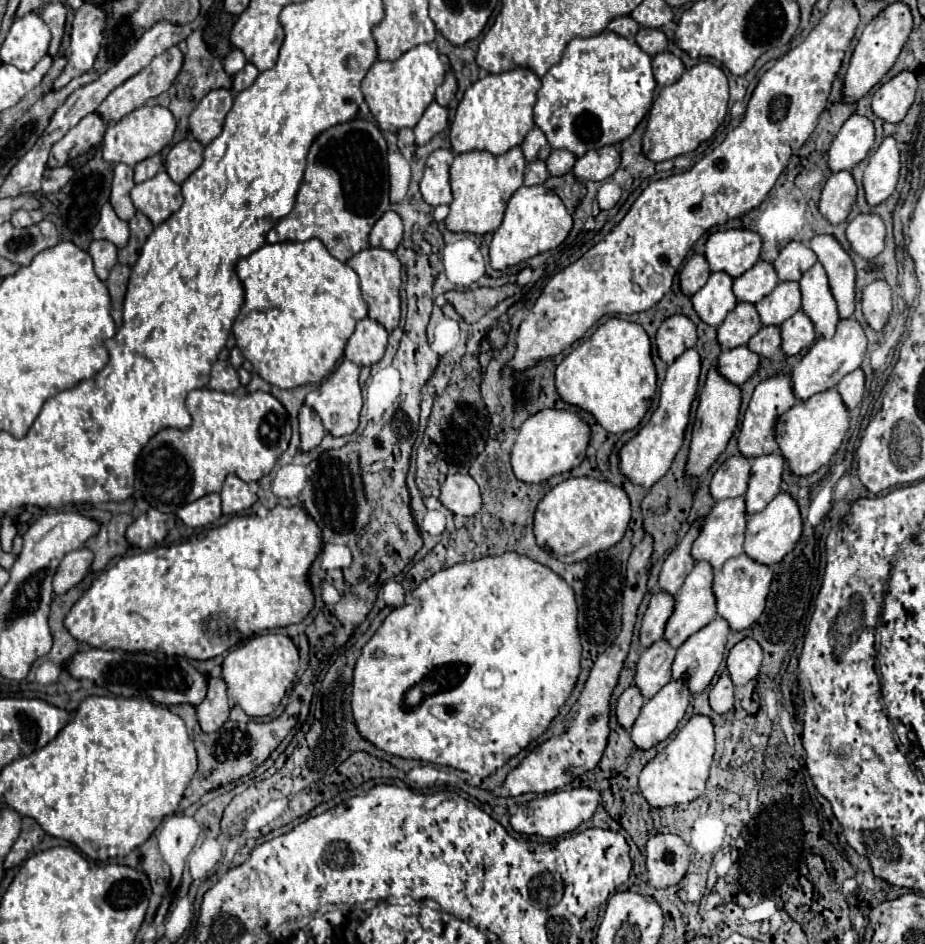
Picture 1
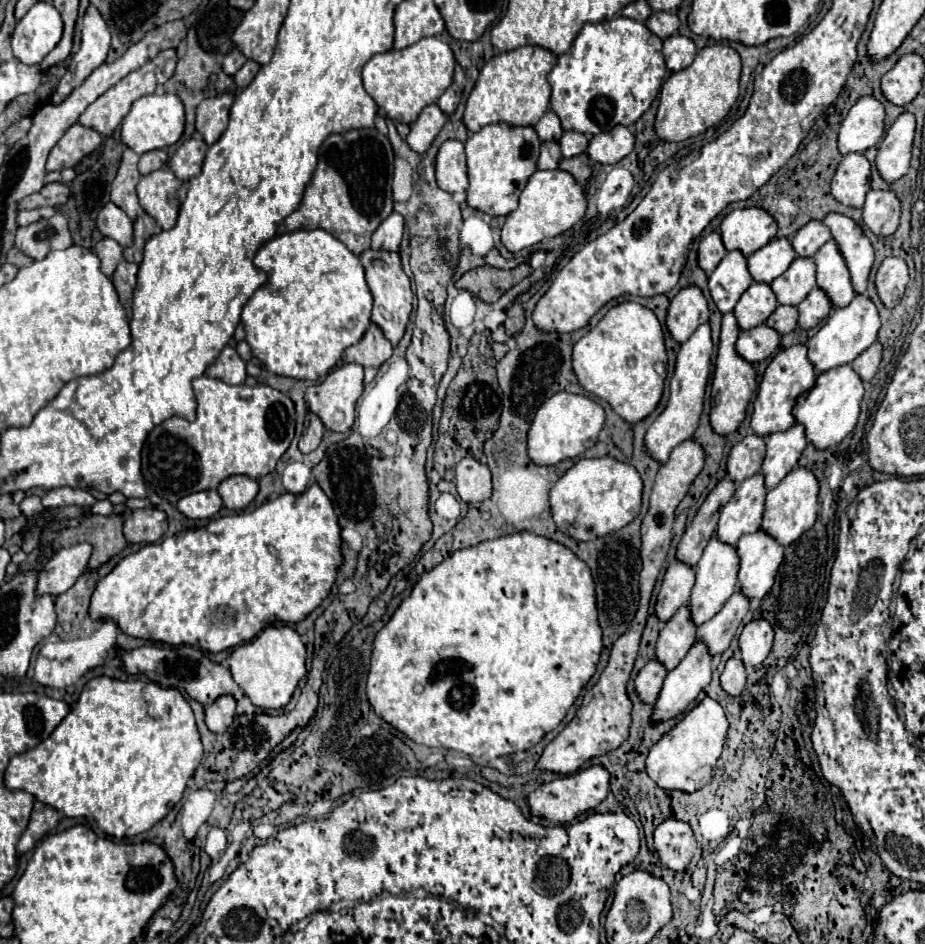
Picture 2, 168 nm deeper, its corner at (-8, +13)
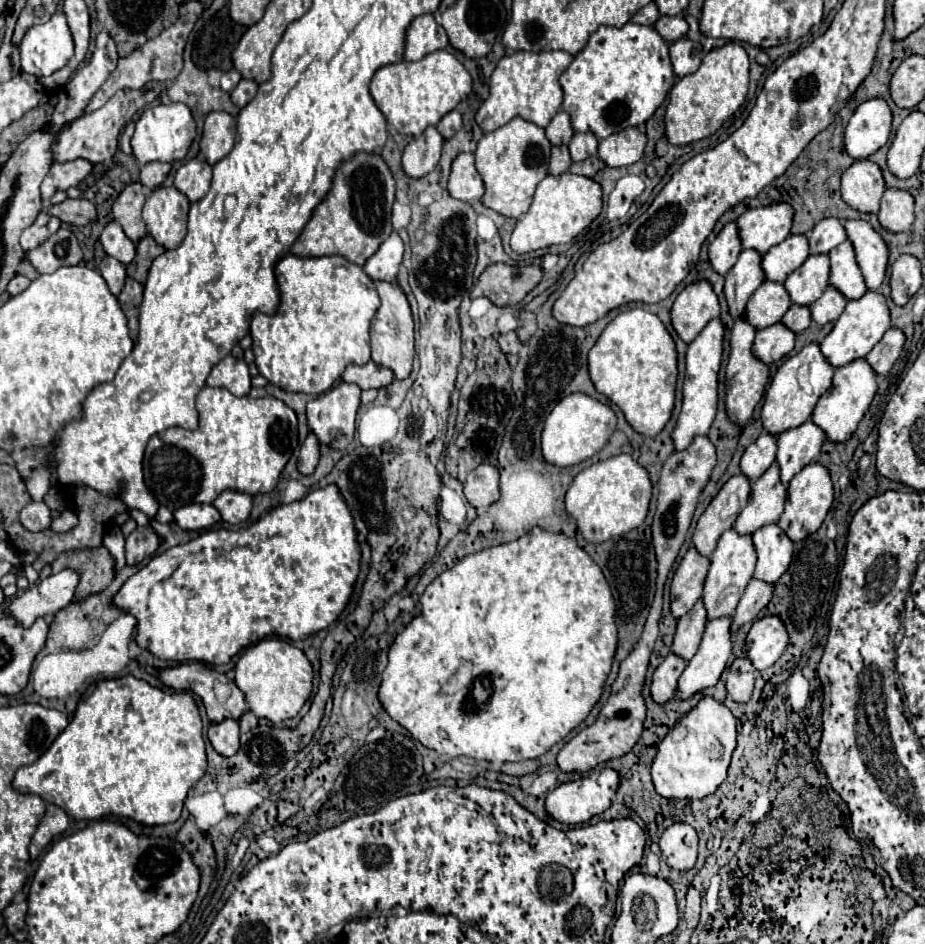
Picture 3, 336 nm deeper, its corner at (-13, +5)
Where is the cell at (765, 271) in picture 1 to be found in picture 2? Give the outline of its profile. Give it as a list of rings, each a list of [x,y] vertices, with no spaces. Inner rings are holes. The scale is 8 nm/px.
[[[772,239],[768,245],[748,257],[748,271],[756,283],[768,285],[780,277],[794,259],[796,253],[788,239]]]

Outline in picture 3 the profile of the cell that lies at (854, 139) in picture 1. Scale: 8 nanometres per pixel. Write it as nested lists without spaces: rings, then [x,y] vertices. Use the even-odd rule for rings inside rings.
[[[885,99],[861,103],[845,129],[845,149],[853,159],[867,159],[889,141],[891,109]]]

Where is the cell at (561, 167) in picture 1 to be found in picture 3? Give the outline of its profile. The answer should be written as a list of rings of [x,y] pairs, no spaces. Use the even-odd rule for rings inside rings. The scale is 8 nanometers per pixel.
[[[575,133],[571,143],[569,143],[569,151],[571,151],[571,159],[573,161],[583,161],[591,155],[597,153],[597,137],[593,133]]]

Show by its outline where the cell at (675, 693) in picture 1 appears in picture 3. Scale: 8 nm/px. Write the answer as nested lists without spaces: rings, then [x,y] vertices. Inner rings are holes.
[[[731,617],[711,619],[695,657],[687,663],[679,679],[679,697],[691,697],[697,691],[713,687],[731,655]]]

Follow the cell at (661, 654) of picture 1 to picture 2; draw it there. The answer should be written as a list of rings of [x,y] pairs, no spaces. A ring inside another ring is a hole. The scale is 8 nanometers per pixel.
[[[682,605],[676,615],[660,629],[656,643],[656,659],[666,667],[666,671],[672,671],[694,643],[696,625],[692,625],[688,605]]]

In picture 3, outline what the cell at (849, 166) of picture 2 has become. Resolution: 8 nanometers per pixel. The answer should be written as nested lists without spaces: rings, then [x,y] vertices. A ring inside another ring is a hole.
[[[869,159],[855,161],[841,177],[843,201],[863,213],[877,213],[885,191],[885,181],[877,163]]]

